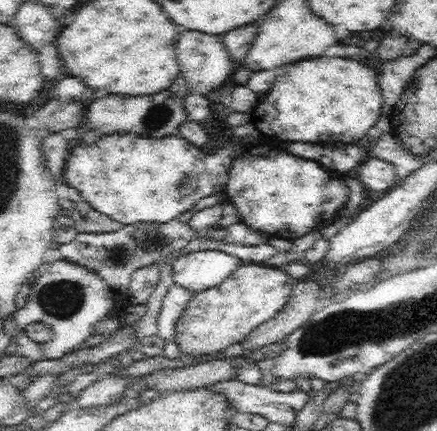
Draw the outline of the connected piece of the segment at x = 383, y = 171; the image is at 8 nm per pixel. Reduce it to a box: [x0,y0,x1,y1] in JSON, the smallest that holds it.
[350,157,394,191]

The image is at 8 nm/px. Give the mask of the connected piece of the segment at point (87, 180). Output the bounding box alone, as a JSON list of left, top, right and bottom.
[64,132,240,225]

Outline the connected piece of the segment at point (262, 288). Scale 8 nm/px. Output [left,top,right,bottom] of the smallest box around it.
[172,264,296,357]

